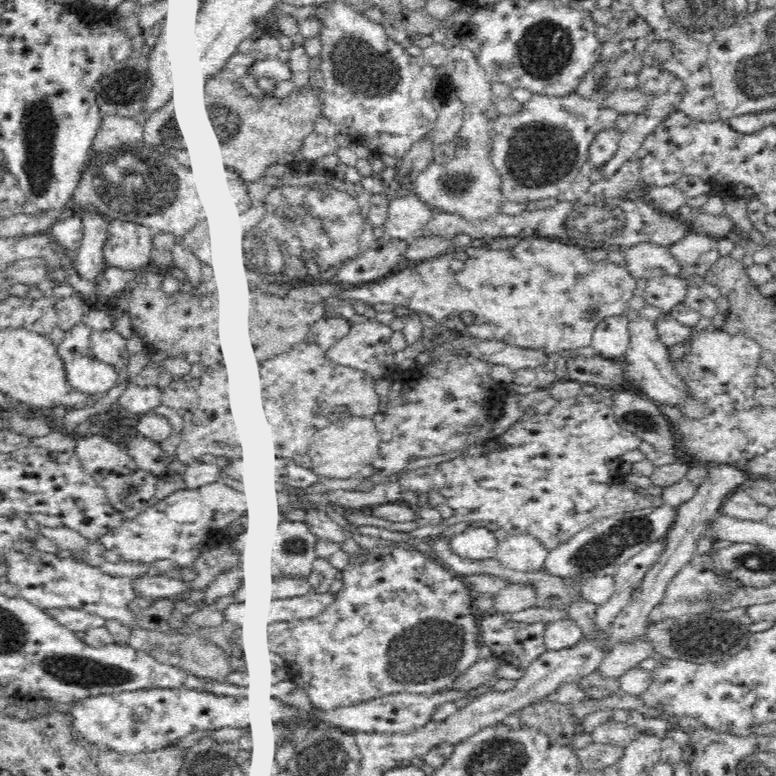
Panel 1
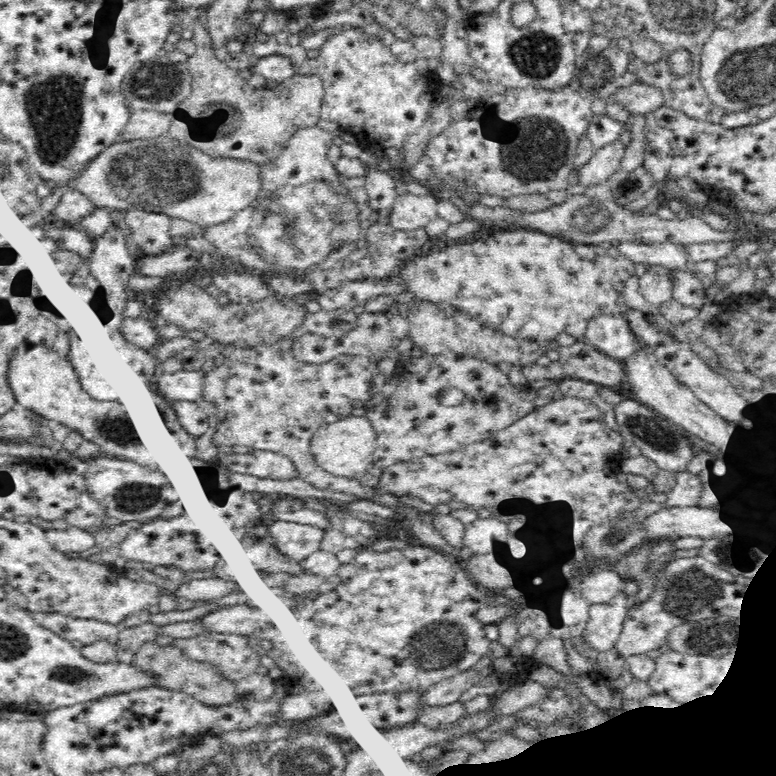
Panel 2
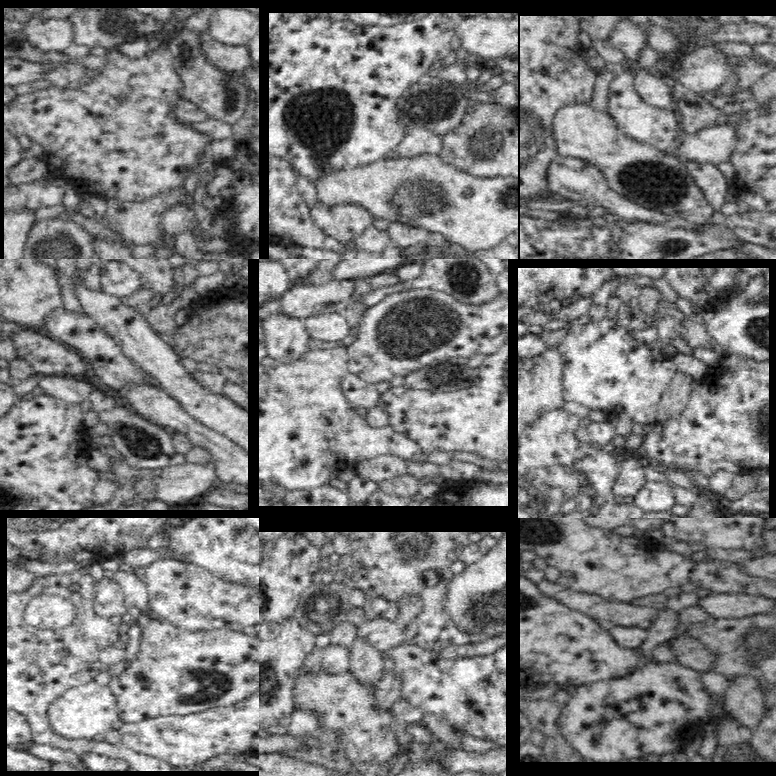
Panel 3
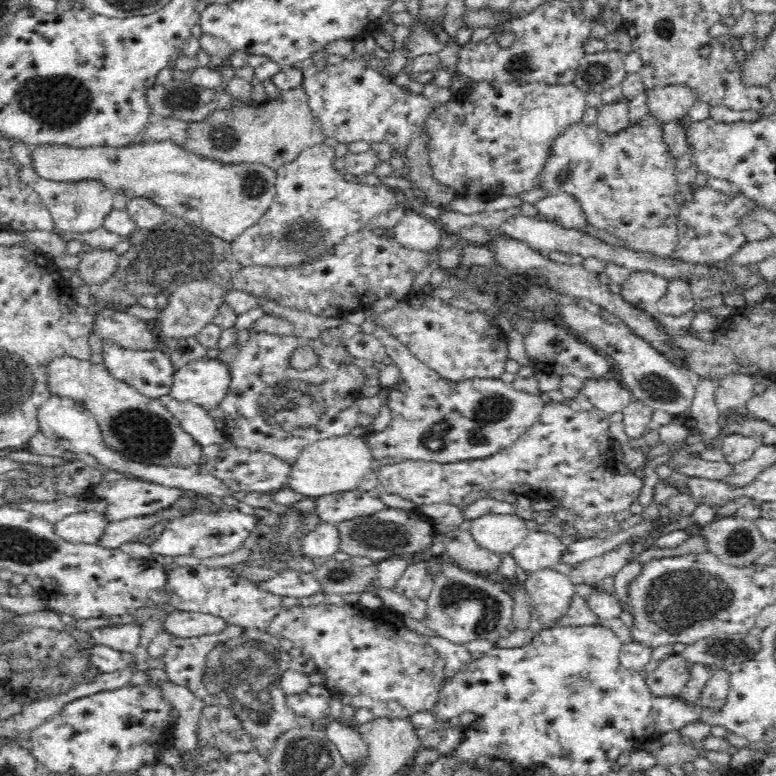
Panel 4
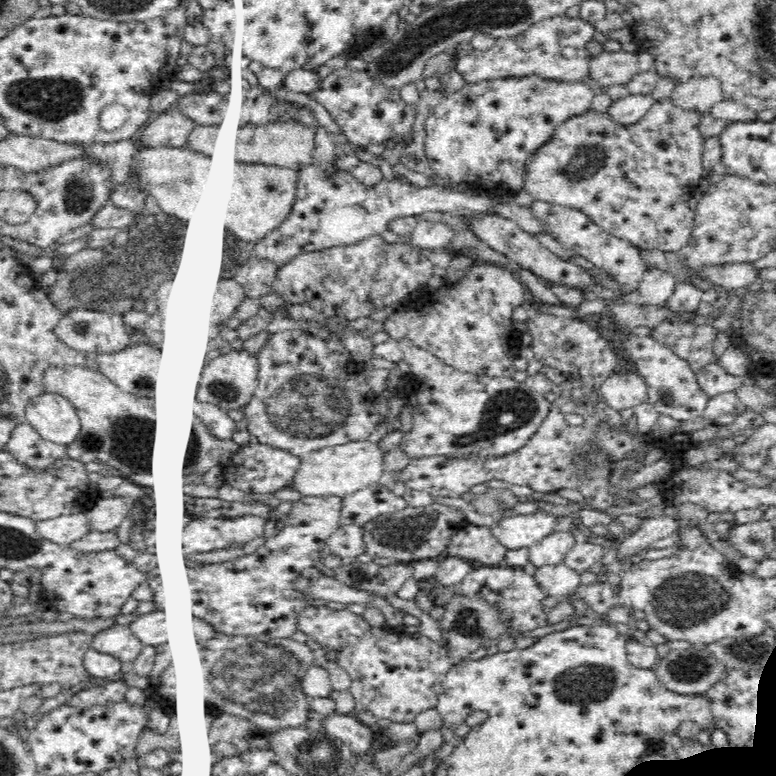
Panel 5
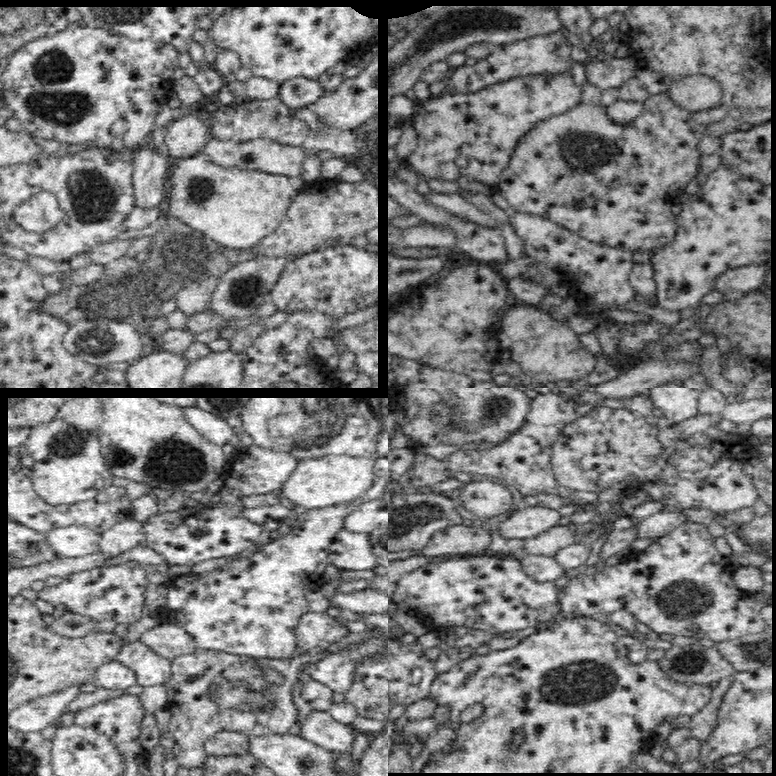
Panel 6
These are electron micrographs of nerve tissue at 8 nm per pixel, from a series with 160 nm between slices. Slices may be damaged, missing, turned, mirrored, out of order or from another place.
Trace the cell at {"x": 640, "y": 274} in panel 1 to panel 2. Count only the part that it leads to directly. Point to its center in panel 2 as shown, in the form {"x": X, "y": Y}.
{"x": 666, "y": 255}

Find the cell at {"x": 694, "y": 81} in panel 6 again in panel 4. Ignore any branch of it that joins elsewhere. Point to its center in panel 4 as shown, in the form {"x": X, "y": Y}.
{"x": 668, "y": 104}

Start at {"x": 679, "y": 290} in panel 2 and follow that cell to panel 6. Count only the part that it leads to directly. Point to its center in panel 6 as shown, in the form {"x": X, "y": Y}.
{"x": 614, "y": 184}

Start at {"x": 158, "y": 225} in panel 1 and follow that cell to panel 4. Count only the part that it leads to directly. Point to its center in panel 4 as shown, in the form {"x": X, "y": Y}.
{"x": 224, "y": 199}

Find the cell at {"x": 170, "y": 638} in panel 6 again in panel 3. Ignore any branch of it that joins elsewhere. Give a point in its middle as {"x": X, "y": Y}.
{"x": 718, "y": 605}

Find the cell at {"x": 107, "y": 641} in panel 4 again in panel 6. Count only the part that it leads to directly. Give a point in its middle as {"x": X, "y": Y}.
{"x": 150, "y": 669}

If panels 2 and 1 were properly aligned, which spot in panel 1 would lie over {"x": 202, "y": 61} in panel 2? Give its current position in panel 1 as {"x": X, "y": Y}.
{"x": 207, "y": 67}

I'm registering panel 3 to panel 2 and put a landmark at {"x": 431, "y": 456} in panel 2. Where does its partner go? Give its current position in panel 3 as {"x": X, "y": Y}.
{"x": 171, "y": 715}

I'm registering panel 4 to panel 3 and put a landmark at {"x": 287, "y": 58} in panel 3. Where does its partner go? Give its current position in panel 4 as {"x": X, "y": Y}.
{"x": 18, "y": 46}

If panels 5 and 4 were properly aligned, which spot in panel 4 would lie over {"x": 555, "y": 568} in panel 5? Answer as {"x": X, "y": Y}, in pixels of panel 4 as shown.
{"x": 549, "y": 568}

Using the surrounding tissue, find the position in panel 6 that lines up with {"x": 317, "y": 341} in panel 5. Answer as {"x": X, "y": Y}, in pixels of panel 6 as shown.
{"x": 292, "y": 347}

